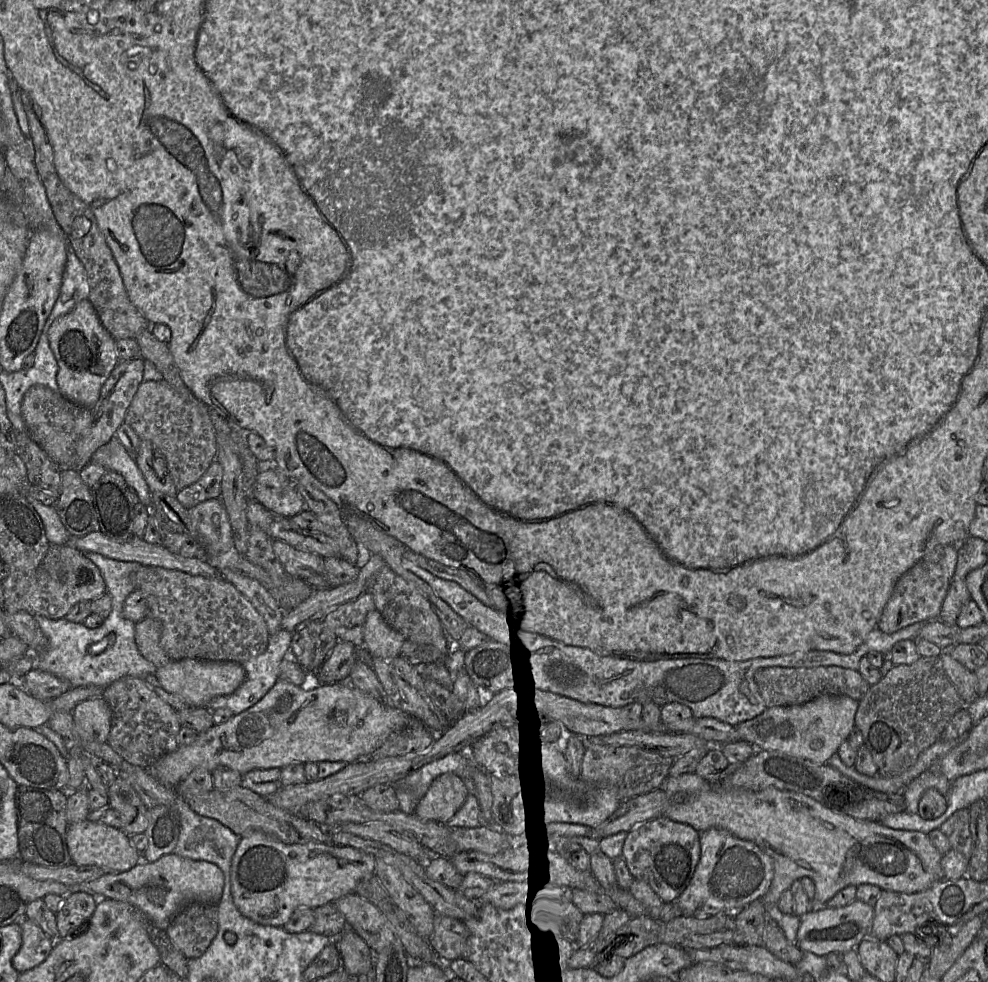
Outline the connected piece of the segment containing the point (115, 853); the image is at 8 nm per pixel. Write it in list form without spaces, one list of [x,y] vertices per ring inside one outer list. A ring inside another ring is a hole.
[[[88,819],[71,824],[66,833],[68,851],[72,863],[79,866],[97,866],[110,873],[125,872],[143,862],[143,855],[132,845],[130,837],[121,829]]]

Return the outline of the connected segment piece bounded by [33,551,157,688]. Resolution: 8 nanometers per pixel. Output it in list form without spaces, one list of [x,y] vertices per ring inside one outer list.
[[[81,551],[101,571],[106,584],[107,593],[112,597],[112,611],[99,628],[87,628],[83,623],[73,623],[65,617],[60,619],[49,619],[40,615],[33,616],[41,631],[47,638],[47,646],[42,651],[34,654],[34,669],[51,673],[65,680],[71,688],[94,685],[107,687],[112,682],[124,677],[145,677],[148,672],[155,672],[156,667],[145,659],[139,652],[135,642],[135,623],[123,616],[123,604],[127,596],[136,589],[135,572],[141,566],[138,562],[119,561],[107,558],[101,554]]]

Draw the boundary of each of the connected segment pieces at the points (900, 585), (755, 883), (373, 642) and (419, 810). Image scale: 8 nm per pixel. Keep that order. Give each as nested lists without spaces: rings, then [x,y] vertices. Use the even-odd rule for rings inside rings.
[[[938,545],[905,572],[894,586],[877,628],[893,634],[917,622],[939,620],[943,602],[953,580],[958,560],[958,549],[952,545]]]
[[[710,828],[700,832],[701,855],[694,875],[676,903],[682,916],[705,919],[726,914],[735,919],[741,910],[768,892],[773,876],[772,858],[755,843],[743,840],[727,830]]]
[[[377,609],[370,611],[363,626],[363,646],[372,655],[391,659],[399,656],[404,636],[391,627]]]
[[[453,773],[436,777],[418,802],[415,814],[422,819],[444,823],[463,804],[469,788]]]

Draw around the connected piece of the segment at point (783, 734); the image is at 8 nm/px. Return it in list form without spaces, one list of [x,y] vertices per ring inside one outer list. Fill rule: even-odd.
[[[823,694],[802,704],[769,707],[735,728],[739,741],[746,741],[756,749],[780,751],[824,764],[849,737],[858,706],[859,701],[848,696]]]

